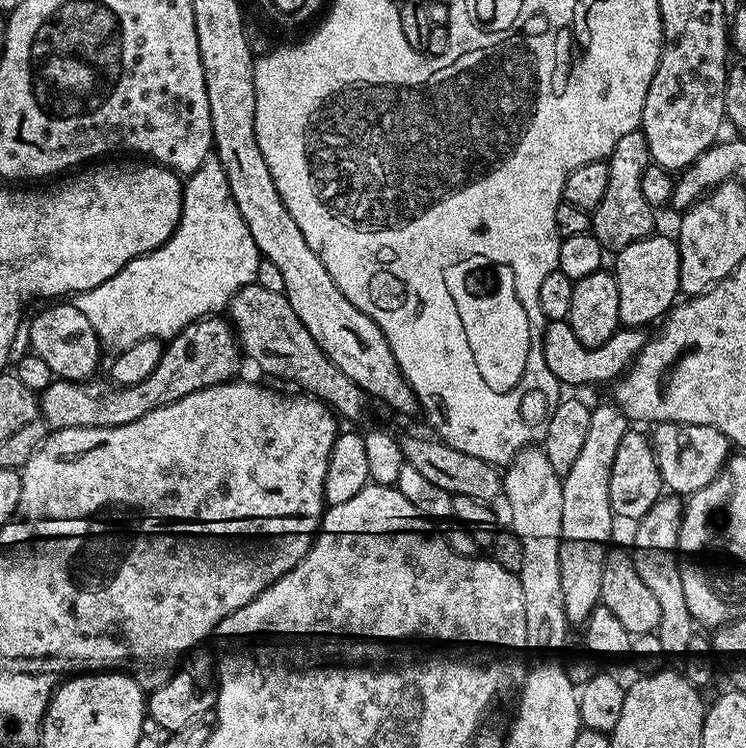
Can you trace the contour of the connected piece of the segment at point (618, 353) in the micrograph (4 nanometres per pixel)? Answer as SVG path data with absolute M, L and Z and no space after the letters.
M549 320L543 325L544 336L539 337L540 356L546 358L550 374L558 378L561 385L568 384L605 384L611 385L620 379L628 367L636 361L636 355L644 349L645 333L638 328L621 327L602 346L587 348L574 338L574 330L567 320Z

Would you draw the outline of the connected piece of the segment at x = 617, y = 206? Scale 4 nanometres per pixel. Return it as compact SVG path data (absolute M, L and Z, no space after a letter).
M639 130L618 138L614 150L606 157L610 182L606 184L606 194L602 194L602 202L598 202L598 206L592 209L590 213L592 218L590 231L592 235L598 238L598 242L605 250L619 250L630 246L630 242L638 242L642 238L653 235L655 228L652 227L656 224L655 218L652 217L655 216L654 209L649 206L642 194L642 170L646 170L649 162L646 138L644 133Z

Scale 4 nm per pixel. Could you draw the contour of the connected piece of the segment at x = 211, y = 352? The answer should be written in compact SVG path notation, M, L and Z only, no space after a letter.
M215 314L187 324L177 336L167 341L158 366L154 366L154 374L134 386L117 386L107 379L89 378L87 380L53 379L46 391L39 393L40 409L44 415L44 423L49 429L57 428L113 428L126 426L126 422L138 422L142 414L150 414L150 410L158 410L158 406L166 406L170 402L178 402L178 398L186 398L186 394L194 394L194 390L202 390L206 386L218 386L222 382L233 379L240 368L242 349L236 339L236 330L223 315Z

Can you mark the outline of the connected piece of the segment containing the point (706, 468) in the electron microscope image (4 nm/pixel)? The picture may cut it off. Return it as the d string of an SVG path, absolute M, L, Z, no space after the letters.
M658 424L651 429L650 439L665 489L681 498L687 498L702 490L702 486L714 482L730 455L728 436L714 426Z

